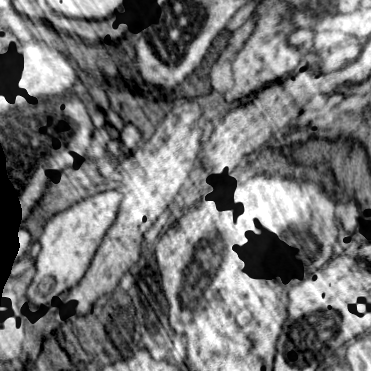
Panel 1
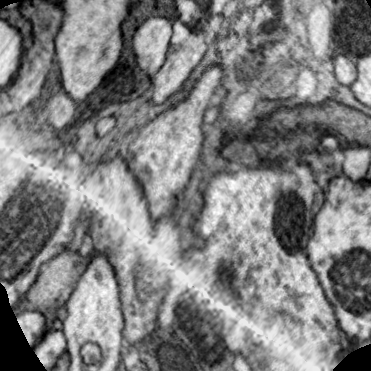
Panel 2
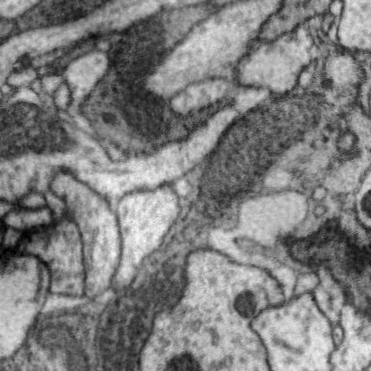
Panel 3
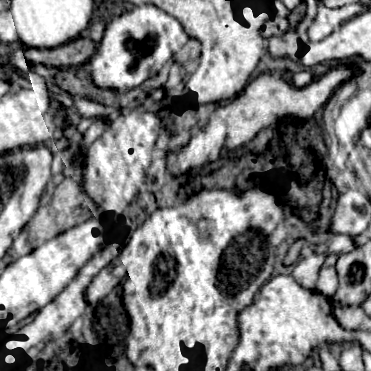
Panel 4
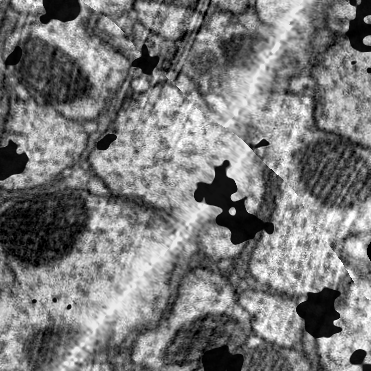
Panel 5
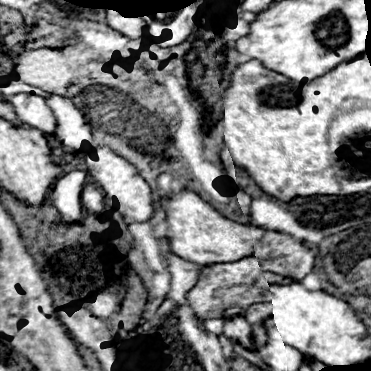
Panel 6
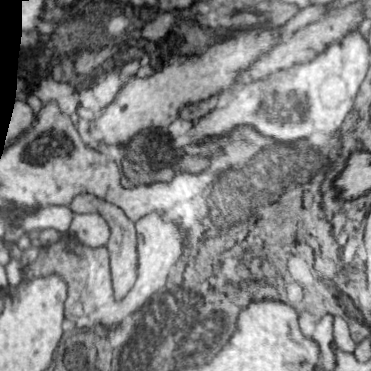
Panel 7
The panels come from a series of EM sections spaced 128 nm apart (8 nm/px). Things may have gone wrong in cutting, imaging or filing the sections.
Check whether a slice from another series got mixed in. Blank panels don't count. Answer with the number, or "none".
5

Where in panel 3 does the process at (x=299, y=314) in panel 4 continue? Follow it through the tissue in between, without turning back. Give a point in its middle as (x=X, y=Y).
(x=296, y=337)

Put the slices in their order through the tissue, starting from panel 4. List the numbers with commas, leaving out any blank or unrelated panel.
4, 1, 2, 6, 3, 7

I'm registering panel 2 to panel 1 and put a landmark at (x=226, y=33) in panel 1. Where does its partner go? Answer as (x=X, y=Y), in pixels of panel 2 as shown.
(x=141, y=26)

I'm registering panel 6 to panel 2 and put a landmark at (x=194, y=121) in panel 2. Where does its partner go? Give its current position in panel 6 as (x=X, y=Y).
(x=161, y=178)

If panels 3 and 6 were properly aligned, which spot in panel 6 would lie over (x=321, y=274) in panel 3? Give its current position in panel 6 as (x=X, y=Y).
(x=247, y=29)

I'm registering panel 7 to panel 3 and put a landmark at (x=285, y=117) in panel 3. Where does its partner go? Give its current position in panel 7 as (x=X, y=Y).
(x=317, y=151)

